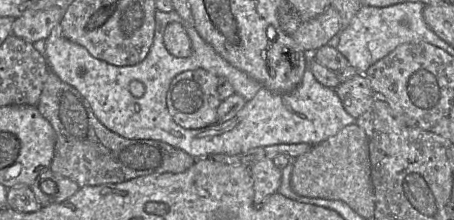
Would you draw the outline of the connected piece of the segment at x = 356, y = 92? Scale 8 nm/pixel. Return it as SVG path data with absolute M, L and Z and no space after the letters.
M361 73L341 82L334 91L339 96L345 110L354 118L366 112L377 97L367 77Z

